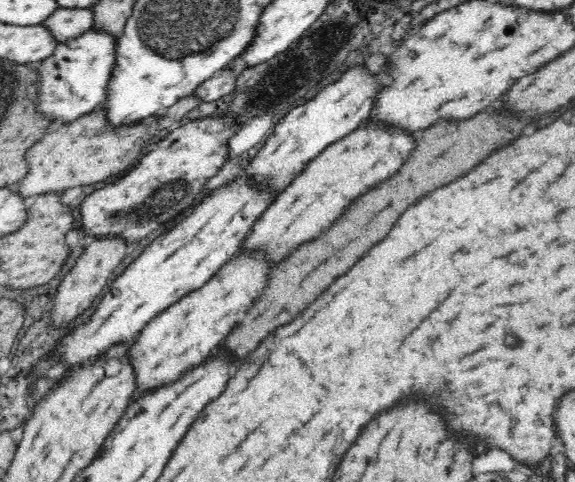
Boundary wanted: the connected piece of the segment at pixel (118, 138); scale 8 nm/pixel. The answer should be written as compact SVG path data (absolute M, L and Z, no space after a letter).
M103 105L74 123L50 129L27 150L27 174L19 182L17 193L22 200L27 198L31 201L40 194L62 193L67 188L103 182L105 178L129 168L147 146L151 136L157 132L158 115L129 125L111 127L107 123Z

